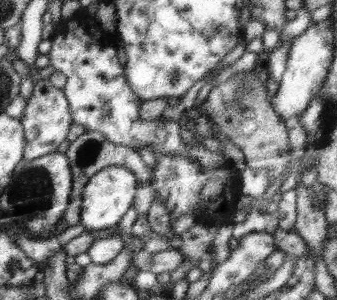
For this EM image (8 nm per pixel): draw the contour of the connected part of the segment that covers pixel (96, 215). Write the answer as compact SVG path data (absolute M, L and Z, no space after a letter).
M111 166L90 177L84 187L79 223L86 230L102 230L117 227L124 214L133 206L137 193L136 175L123 166Z

